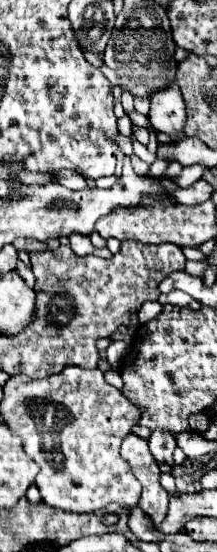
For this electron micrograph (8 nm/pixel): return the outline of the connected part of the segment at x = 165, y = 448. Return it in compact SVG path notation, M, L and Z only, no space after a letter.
M155 429L149 437L149 449L153 453L153 457L159 463L167 463L171 466L175 465L173 460L173 452L177 447L175 438L171 433L165 430Z

